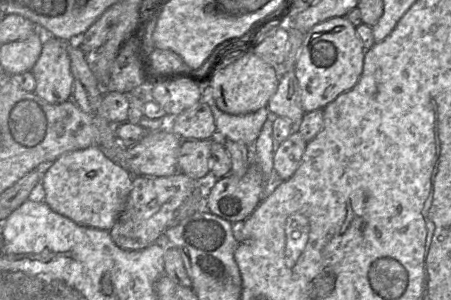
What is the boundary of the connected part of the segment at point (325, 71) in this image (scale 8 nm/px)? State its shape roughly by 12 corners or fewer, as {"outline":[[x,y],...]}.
{"outline":[[333,17],[305,34],[295,64],[305,112],[361,77],[356,27]]}

